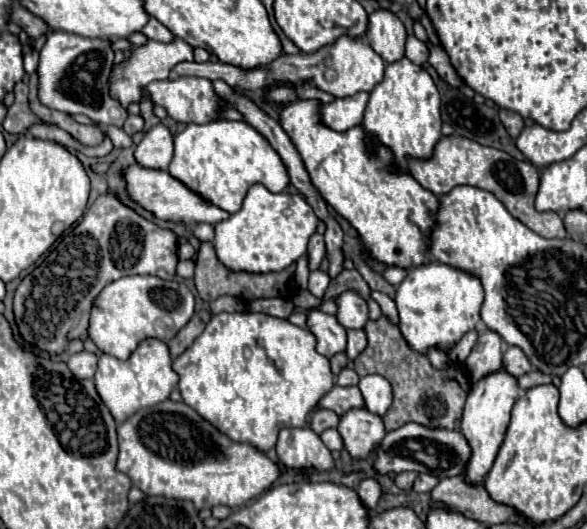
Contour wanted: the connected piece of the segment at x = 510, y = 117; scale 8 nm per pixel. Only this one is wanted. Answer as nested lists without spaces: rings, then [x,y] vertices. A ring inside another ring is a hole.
[[[500,110],[500,120],[502,120],[502,124],[506,126],[508,134],[510,134],[512,138],[518,138],[518,134],[520,134],[522,128],[524,128],[522,116],[516,114],[516,112],[512,112],[512,110]]]

